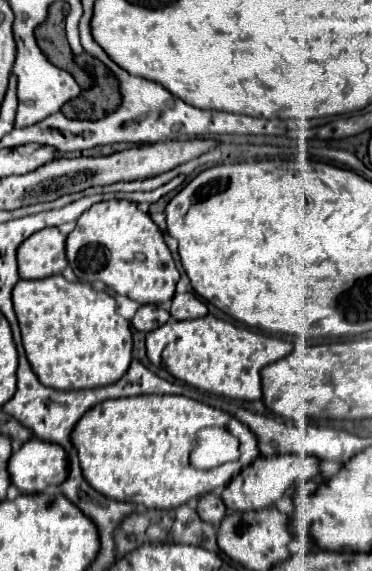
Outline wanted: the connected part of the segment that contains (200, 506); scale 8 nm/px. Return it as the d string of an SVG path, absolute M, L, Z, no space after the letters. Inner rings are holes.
M216 490L216 492L208 492L208 496L200 496L196 502L196 512L204 522L218 526L226 516L226 506L220 498L220 492Z

